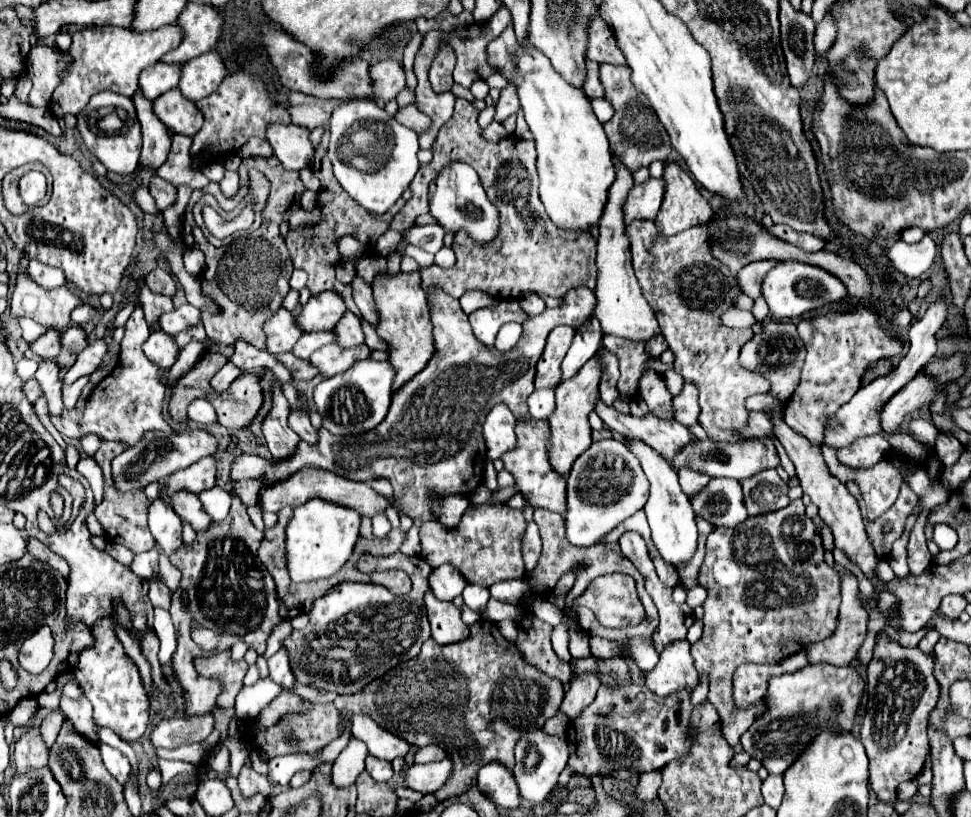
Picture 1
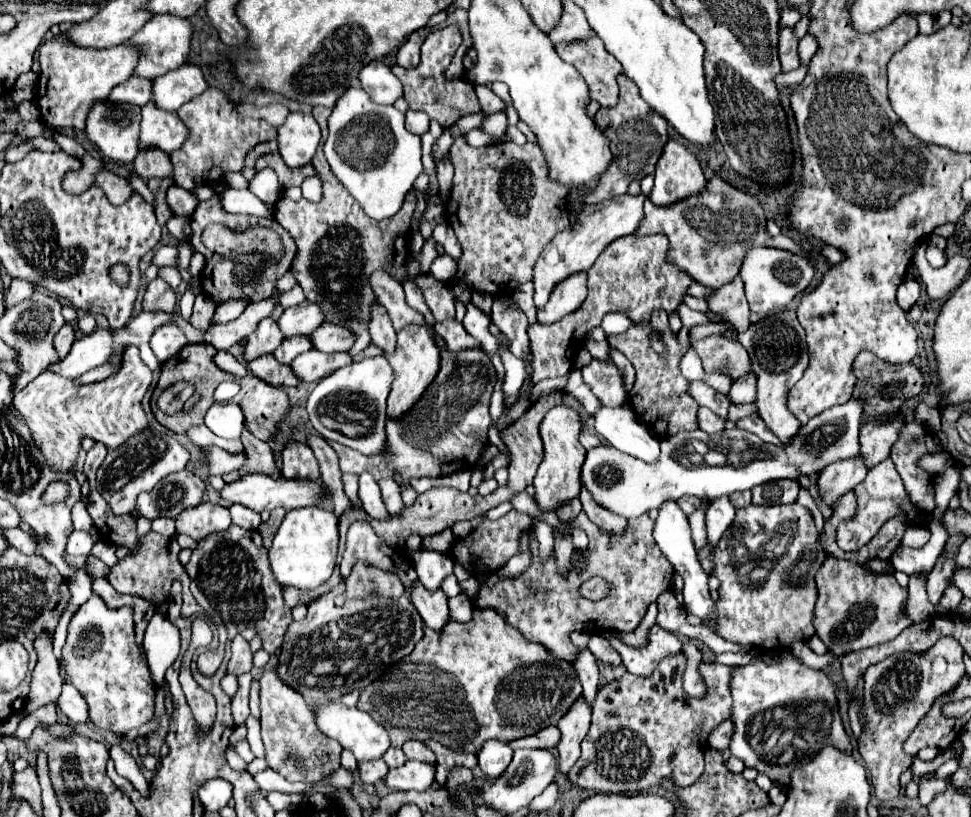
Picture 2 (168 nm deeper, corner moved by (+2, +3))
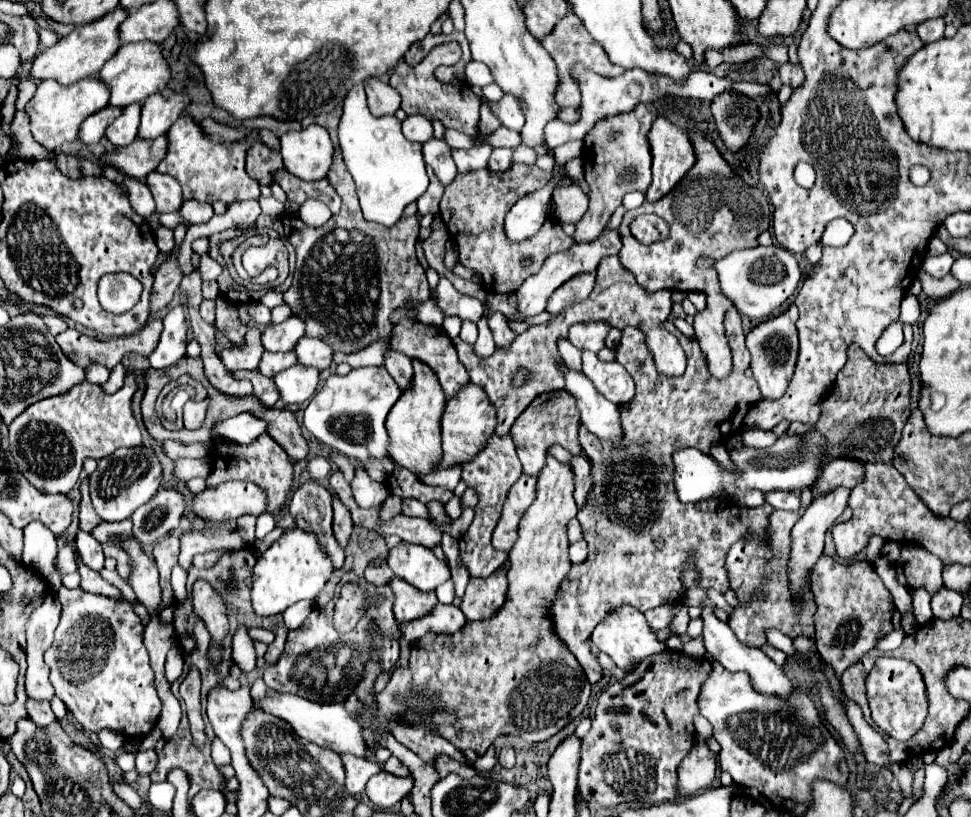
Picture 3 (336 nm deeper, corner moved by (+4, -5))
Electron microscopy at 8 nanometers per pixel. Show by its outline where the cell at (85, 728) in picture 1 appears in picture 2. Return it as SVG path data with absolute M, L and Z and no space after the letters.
M48 634L38 636L34 646L38 652L38 664L32 672L26 712L34 712L44 704L57 704L62 690L62 678L58 672L58 662L52 654L50 636Z

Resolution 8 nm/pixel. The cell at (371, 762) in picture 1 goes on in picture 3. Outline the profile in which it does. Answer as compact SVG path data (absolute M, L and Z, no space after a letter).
M342 754L342 762L344 762L344 770L346 770L346 788L354 796L358 796L364 790L370 776L374 776L382 770L376 762L368 760L368 758L362 760L352 754Z

